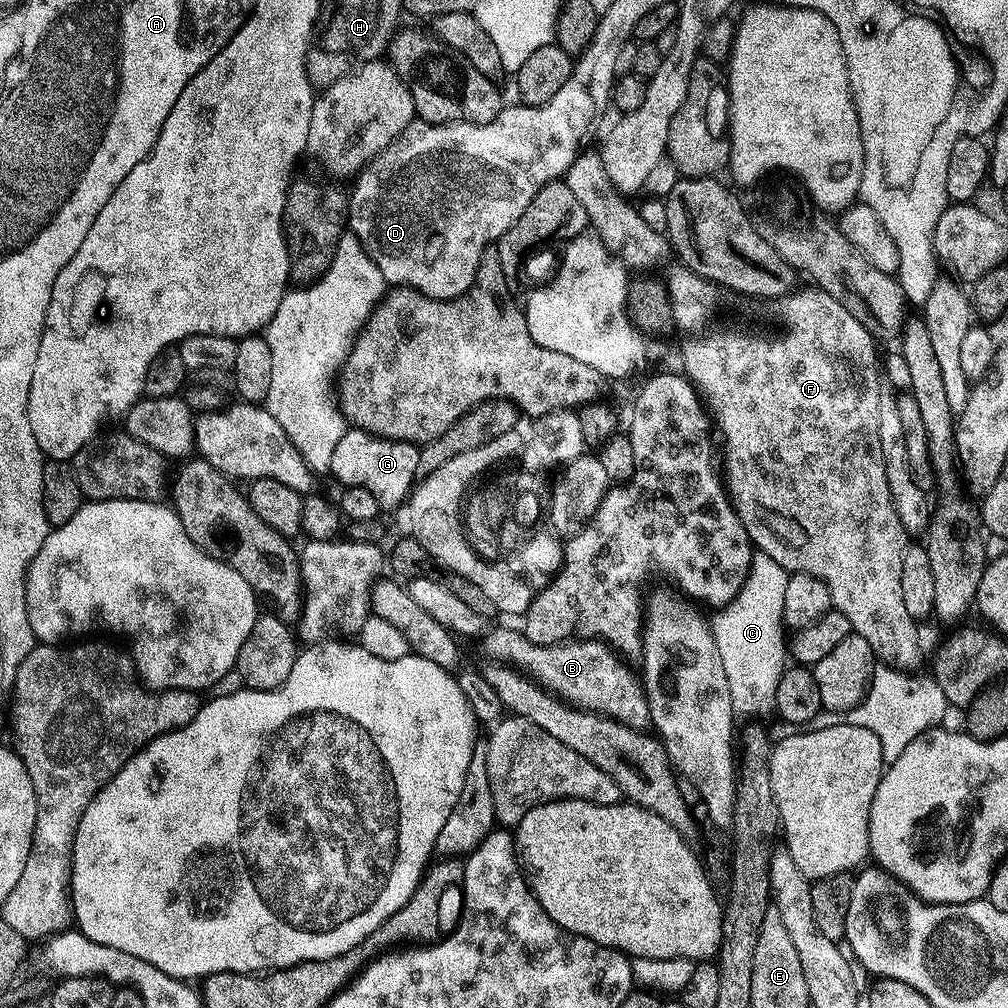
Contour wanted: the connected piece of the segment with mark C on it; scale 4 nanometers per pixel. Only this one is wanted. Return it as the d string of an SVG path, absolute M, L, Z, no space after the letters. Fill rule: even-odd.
M753 551L752 565L742 590L738 590L735 599L719 609L713 615L716 617L710 620L712 636L729 682L736 718L746 714L752 714L754 718L772 716L776 707L775 694L786 667L784 607L789 575L785 568L774 562L774 558L770 558L770 554Z

